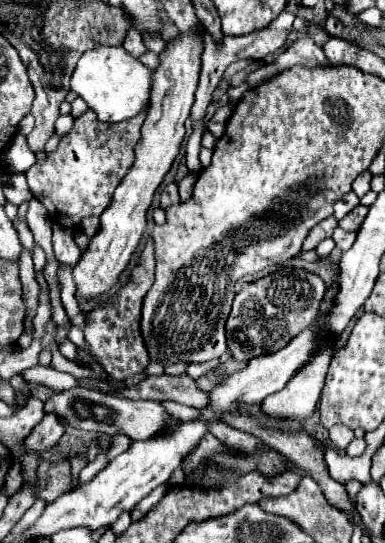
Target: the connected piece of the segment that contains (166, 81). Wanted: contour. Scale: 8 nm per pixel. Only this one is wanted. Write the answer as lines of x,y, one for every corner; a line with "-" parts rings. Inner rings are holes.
193,30
169,42
165,52
159,56
161,64
153,74
151,106
141,126
141,138
135,146
135,162
123,182
117,186
109,208
101,214
99,232
91,238
89,248
83,252
83,258
73,268
77,296
81,298
91,298
109,290
117,282
117,276
129,264
131,254
135,252
143,236
143,230
147,226
147,208
153,200
157,186
163,182
163,176
169,172
175,156
179,154
185,136
185,120
189,118
199,82
201,48
201,36
197,36
197,30

